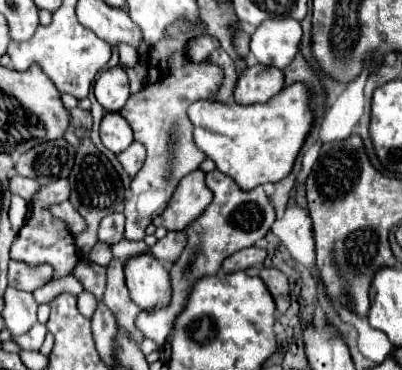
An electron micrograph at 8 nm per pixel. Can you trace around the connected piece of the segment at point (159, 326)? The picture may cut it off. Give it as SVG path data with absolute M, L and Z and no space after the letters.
M218 169L206 173L206 185L214 193L214 201L208 205L206 213L202 213L192 225L188 225L188 229L186 229L188 245L182 251L182 257L170 267L170 277L172 277L170 307L158 309L154 313L140 313L136 317L136 329L140 329L144 333L144 337L156 341L160 347L164 345L166 337L170 335L174 317L180 313L180 309L186 301L186 293L192 289L192 283L200 277L216 275L226 257L230 257L232 253L236 253L244 247L252 247L258 239L262 239L270 231L270 227L276 219L274 207L272 207L272 203L268 203L268 197L262 187L256 187L252 191L242 191L234 183L234 179L224 177L224 173Z

